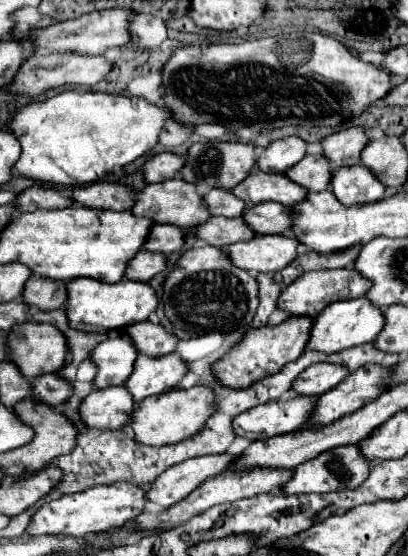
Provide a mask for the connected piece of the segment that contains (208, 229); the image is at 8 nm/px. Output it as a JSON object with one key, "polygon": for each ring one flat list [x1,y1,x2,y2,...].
{"polygon":[[211,216,203,226,197,226,197,236,217,248,227,248,229,244,247,242,255,238,247,224,243,224,243,218,227,220,223,216]]}

